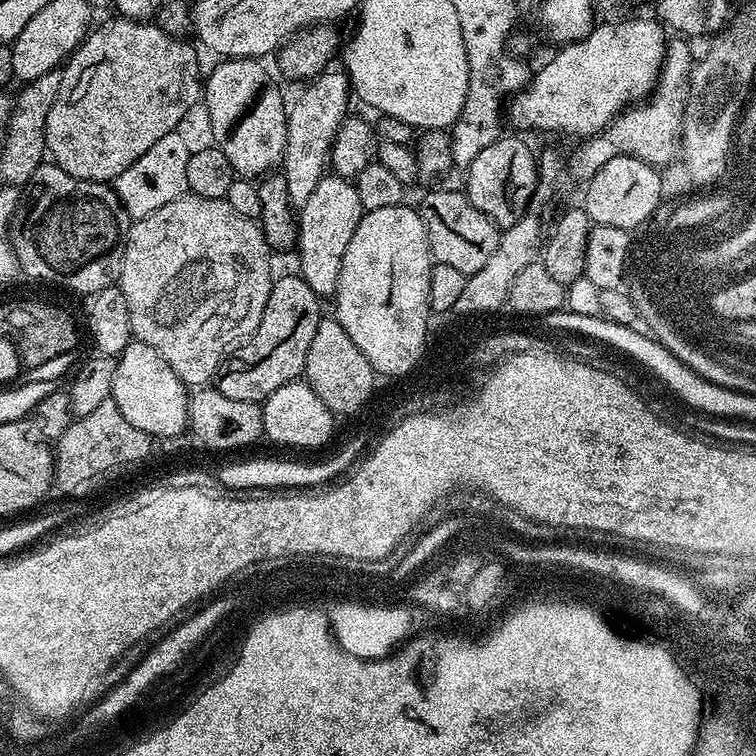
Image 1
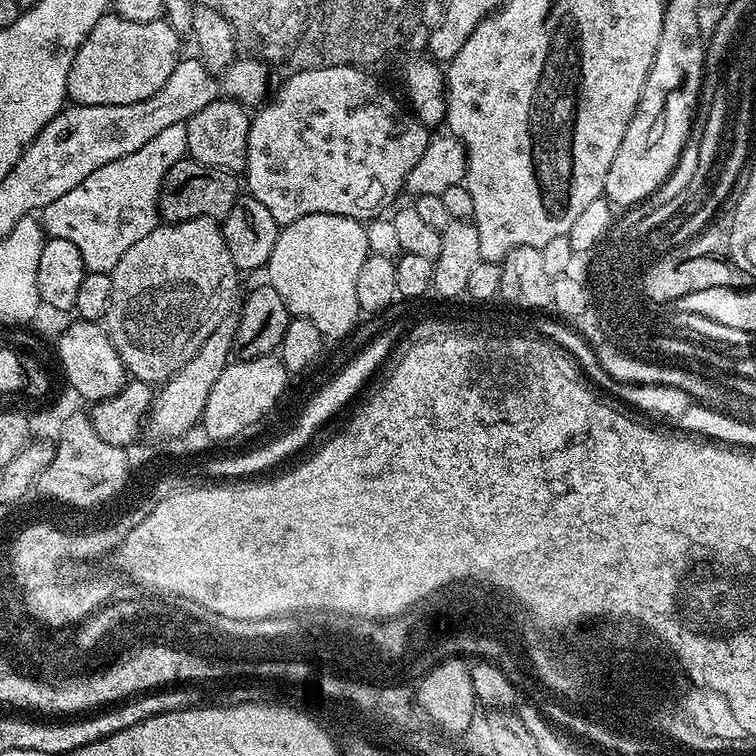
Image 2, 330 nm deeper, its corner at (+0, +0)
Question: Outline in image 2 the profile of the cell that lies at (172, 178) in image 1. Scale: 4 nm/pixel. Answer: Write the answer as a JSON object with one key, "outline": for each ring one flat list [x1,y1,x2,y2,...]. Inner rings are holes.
{"outline":[[188,125,166,126,166,130,154,134,142,150,98,166,98,170,78,182,70,194,62,194,62,198,50,202,50,206,42,210,44,232,53,240,70,242,88,272,112,273,122,254,157,228,162,182,170,166,185,159,187,150]]}

